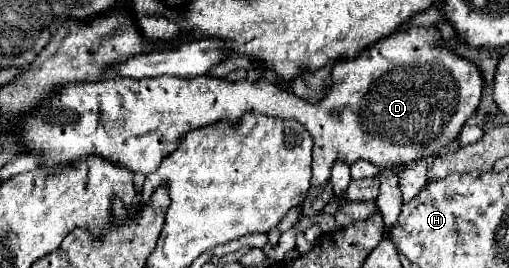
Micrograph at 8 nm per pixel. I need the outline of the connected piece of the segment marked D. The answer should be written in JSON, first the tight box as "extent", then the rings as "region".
{"extent":[22,27,484,187],"region":[[[414,27],[414,29],[406,29],[406,31],[396,31],[388,37],[382,37],[380,41],[376,41],[374,45],[362,49],[354,59],[338,59],[332,67],[332,73],[330,73],[330,87],[326,89],[324,97],[318,101],[318,103],[310,103],[298,95],[294,95],[292,91],[288,91],[286,87],[280,87],[276,83],[270,83],[270,81],[264,81],[264,77],[256,79],[256,81],[246,81],[246,79],[240,79],[240,81],[226,81],[226,79],[218,79],[218,77],[212,77],[212,75],[202,75],[202,77],[194,77],[194,79],[176,79],[176,77],[154,77],[154,79],[128,79],[128,77],[106,77],[102,81],[96,81],[96,83],[70,83],[66,87],[62,87],[58,91],[56,97],[52,97],[50,101],[46,101],[44,105],[40,105],[36,111],[32,111],[24,123],[22,123],[22,139],[26,141],[26,145],[30,145],[28,149],[36,155],[42,155],[42,165],[46,165],[48,169],[54,169],[58,165],[70,165],[74,163],[76,159],[80,157],[86,157],[86,155],[102,155],[102,157],[112,157],[112,161],[128,167],[132,173],[142,173],[142,175],[148,175],[148,173],[154,173],[158,167],[160,167],[160,161],[172,153],[172,149],[176,149],[176,145],[180,145],[180,137],[184,137],[184,133],[192,131],[192,129],[200,129],[204,125],[216,125],[220,121],[230,121],[230,123],[238,123],[242,121],[242,117],[246,113],[266,113],[268,117],[282,117],[282,119],[294,119],[298,121],[300,125],[306,127],[306,131],[312,135],[314,139],[314,163],[312,163],[312,181],[310,185],[312,187],[318,187],[318,185],[324,185],[328,179],[330,179],[330,173],[332,173],[332,167],[336,161],[344,161],[346,165],[352,165],[356,163],[358,159],[366,159],[370,163],[374,163],[376,167],[380,169],[396,169],[400,165],[408,165],[412,161],[418,161],[418,159],[426,159],[430,155],[438,155],[442,147],[446,147],[448,143],[452,143],[454,139],[458,139],[460,135],[460,129],[464,127],[464,123],[472,117],[472,113],[476,111],[478,103],[480,103],[480,97],[482,97],[482,87],[484,87],[484,81],[482,81],[482,75],[478,71],[476,65],[472,65],[470,61],[454,55],[452,51],[448,51],[440,39],[440,33],[434,29],[434,27]]]}

